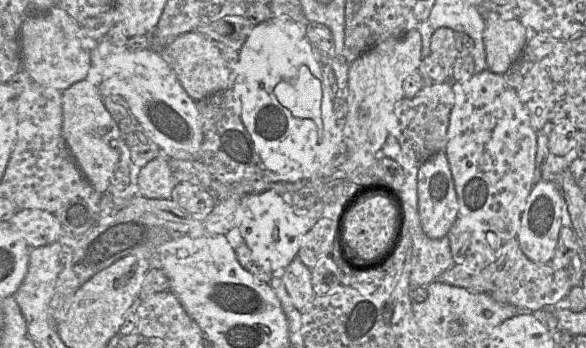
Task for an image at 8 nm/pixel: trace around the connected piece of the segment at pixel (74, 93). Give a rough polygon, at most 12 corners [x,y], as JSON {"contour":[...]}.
{"contour":[[87,79],[61,93],[64,141],[104,194],[123,135]]}

